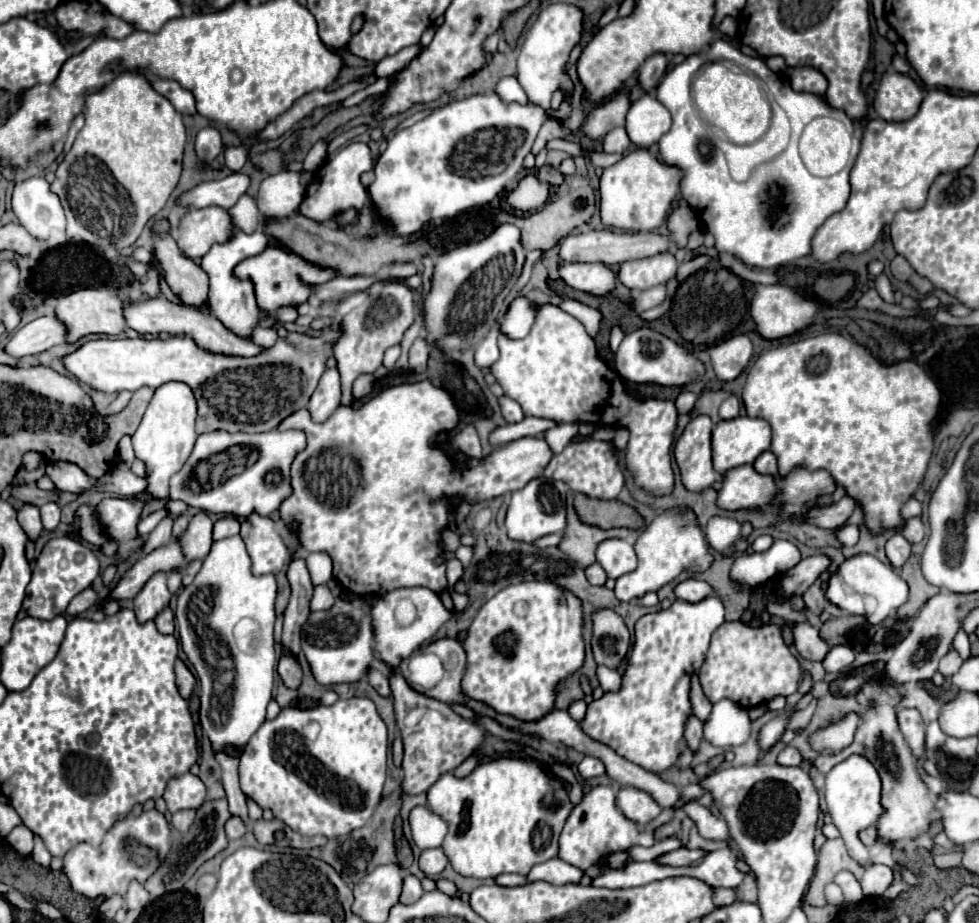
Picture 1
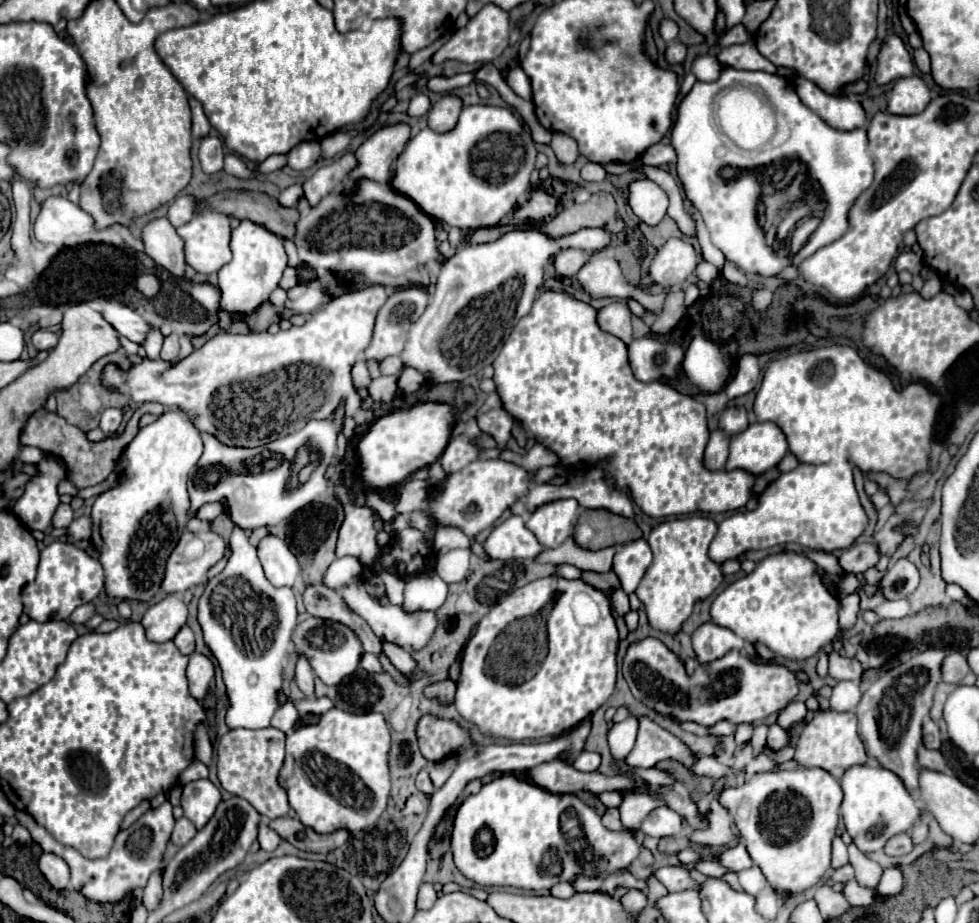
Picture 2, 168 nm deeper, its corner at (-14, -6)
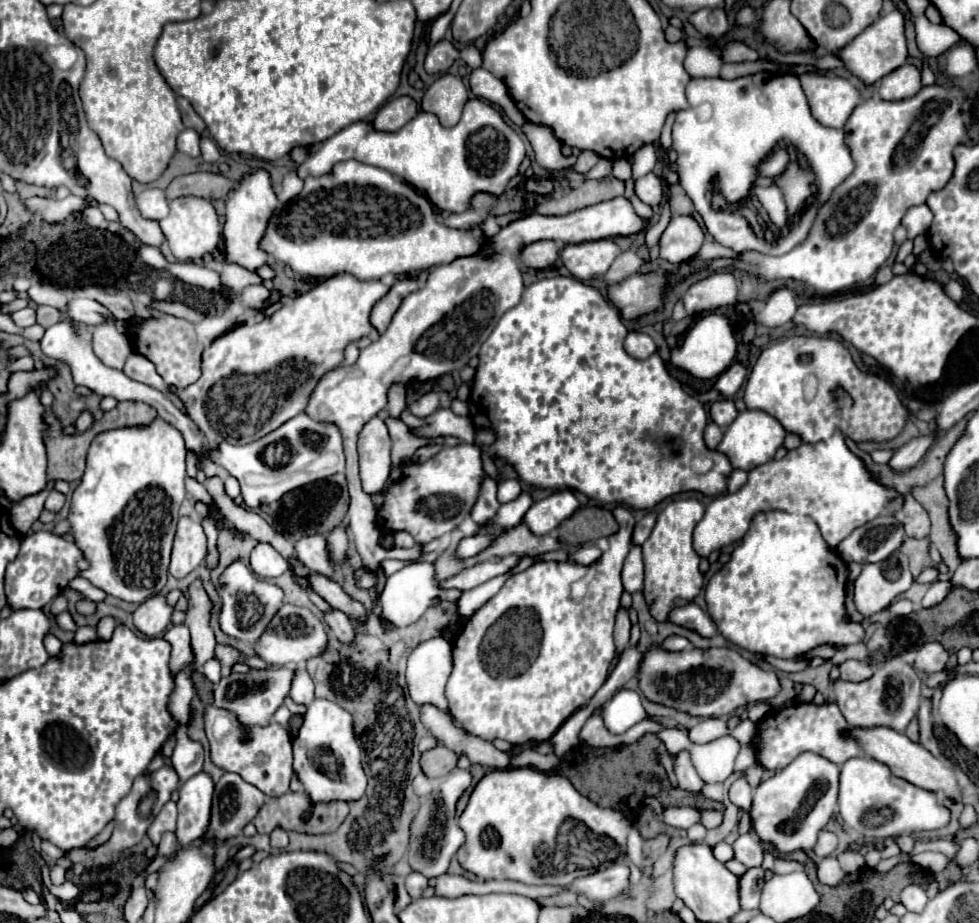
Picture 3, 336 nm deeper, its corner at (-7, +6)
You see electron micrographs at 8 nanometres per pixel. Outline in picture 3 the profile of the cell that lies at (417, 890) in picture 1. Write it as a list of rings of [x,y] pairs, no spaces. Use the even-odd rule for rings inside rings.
[[[409,873],[405,877],[405,887],[413,899],[419,899],[427,885],[429,885],[429,881],[425,877],[421,877],[421,873]]]

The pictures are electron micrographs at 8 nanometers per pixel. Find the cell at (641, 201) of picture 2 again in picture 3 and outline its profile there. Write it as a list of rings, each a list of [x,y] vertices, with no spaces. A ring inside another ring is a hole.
[[[647,173],[645,177],[635,181],[635,191],[641,201],[649,205],[659,205],[663,199],[663,185],[655,173]]]

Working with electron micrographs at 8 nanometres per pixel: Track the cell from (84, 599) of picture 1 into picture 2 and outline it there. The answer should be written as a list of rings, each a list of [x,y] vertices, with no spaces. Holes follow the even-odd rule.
[[[86,603],[86,605],[80,605],[80,607],[72,613],[70,621],[72,621],[72,623],[86,623],[94,613],[96,613],[96,607],[94,607],[92,603]]]

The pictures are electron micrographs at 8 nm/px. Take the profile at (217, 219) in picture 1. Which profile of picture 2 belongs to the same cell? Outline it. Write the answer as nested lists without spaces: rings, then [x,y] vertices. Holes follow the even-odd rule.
[[[204,211],[186,225],[178,227],[186,241],[186,263],[200,273],[216,273],[232,259],[230,253],[230,217],[220,211]]]

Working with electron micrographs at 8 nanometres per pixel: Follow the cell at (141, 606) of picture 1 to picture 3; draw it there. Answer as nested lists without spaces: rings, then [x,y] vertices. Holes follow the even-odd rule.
[[[157,595],[137,607],[137,611],[133,613],[133,623],[145,637],[153,639],[169,627],[171,611],[173,607],[167,605],[165,597]]]

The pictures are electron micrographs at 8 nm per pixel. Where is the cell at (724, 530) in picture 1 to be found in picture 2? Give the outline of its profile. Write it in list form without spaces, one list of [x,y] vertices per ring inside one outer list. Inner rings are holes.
[[[798,465],[792,473],[782,473],[758,497],[756,511],[736,513],[718,525],[718,533],[710,543],[710,559],[724,563],[740,557],[750,549],[778,549],[788,543],[798,543],[808,549],[834,551],[848,547],[864,533],[866,513],[860,505],[852,465]]]

